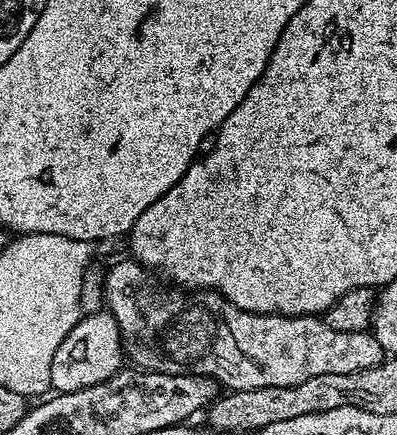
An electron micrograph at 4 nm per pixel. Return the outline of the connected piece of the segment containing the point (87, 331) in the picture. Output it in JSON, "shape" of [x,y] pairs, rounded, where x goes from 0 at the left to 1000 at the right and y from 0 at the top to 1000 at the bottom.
{"shape":[[[272,713],[207,724],[169,777],[159,777],[149,805],[139,805],[139,823],[128,823],[131,899],[151,906],[239,887],[307,853],[305,828],[310,830],[305,761],[285,724]]]}

